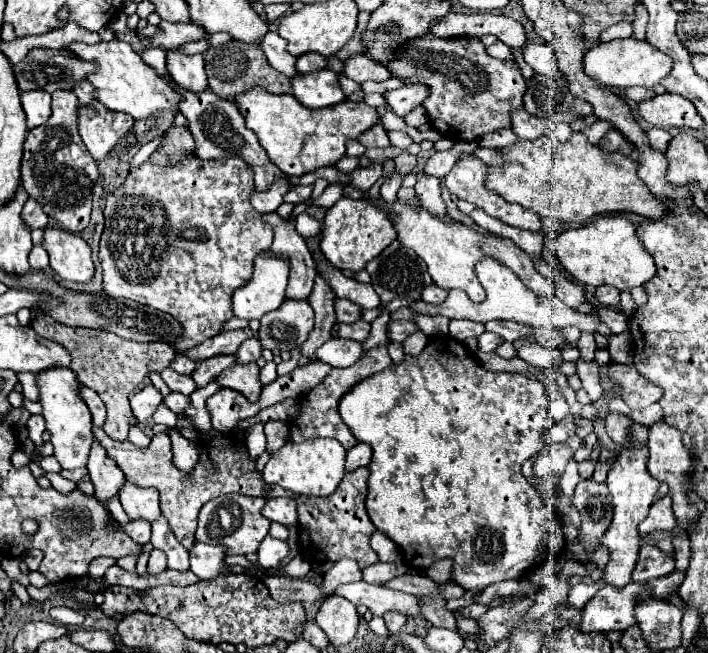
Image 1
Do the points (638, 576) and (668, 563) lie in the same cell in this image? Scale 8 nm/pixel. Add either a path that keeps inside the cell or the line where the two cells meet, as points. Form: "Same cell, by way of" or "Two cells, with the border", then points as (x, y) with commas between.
Same cell, by way of (667, 565)

